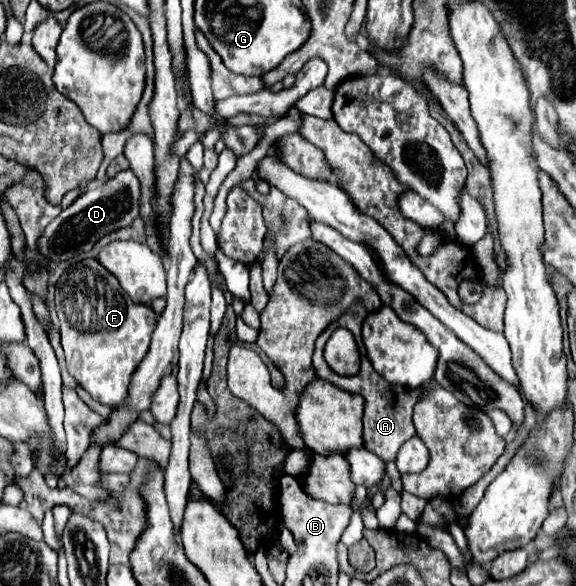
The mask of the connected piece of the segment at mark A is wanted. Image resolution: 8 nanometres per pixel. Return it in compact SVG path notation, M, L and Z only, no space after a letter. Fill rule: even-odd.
M352 303L352 307L348 307L348 311L344 311L344 315L340 315L334 323L330 323L322 333L320 337L316 339L316 347L314 347L314 357L312 357L312 365L314 365L314 371L316 371L316 377L340 387L340 389L348 389L352 393L360 393L366 401L366 411L364 411L364 441L366 441L366 449L376 453L380 459L384 461L394 461L396 455L398 455L398 449L402 447L404 441L408 441L410 437L416 435L414 431L414 423L412 423L412 409L414 405L420 401L422 397L422 387L416 387L416 389L404 389L404 387L394 387L390 385L386 379L382 379L372 363L368 361L366 357L366 351L364 351L364 345L362 345L362 337L360 337L360 329L362 329L362 321L366 319L368 311L362 303ZM336 327L346 327L352 331L354 339L358 341L358 349L360 349L360 355L362 355L362 367L360 371L354 375L354 377L342 377L342 375L336 375L334 371L328 371L328 363L324 361L324 345L330 337L330 333L336 329Z

